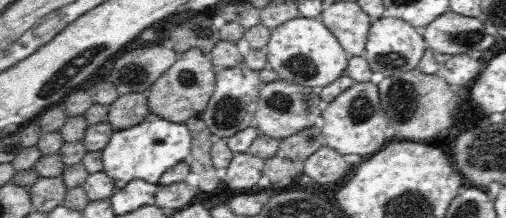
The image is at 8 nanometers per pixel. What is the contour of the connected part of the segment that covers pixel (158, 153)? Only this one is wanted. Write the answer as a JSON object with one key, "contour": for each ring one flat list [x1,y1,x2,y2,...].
{"contour":[[150,114,136,126,114,131,107,146,101,151,104,173,119,188,139,178,145,182,160,184,162,174,190,155,192,136,184,123,173,123]]}

